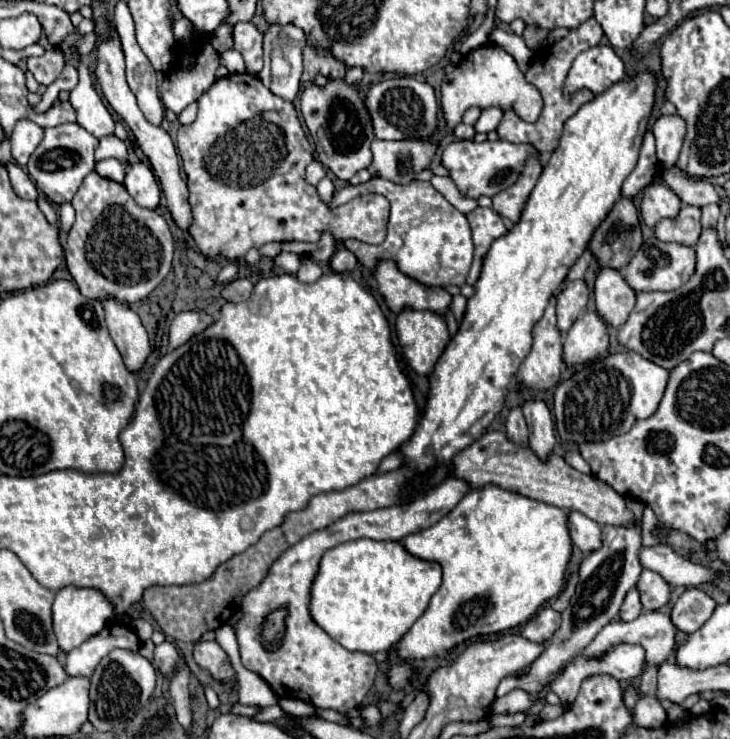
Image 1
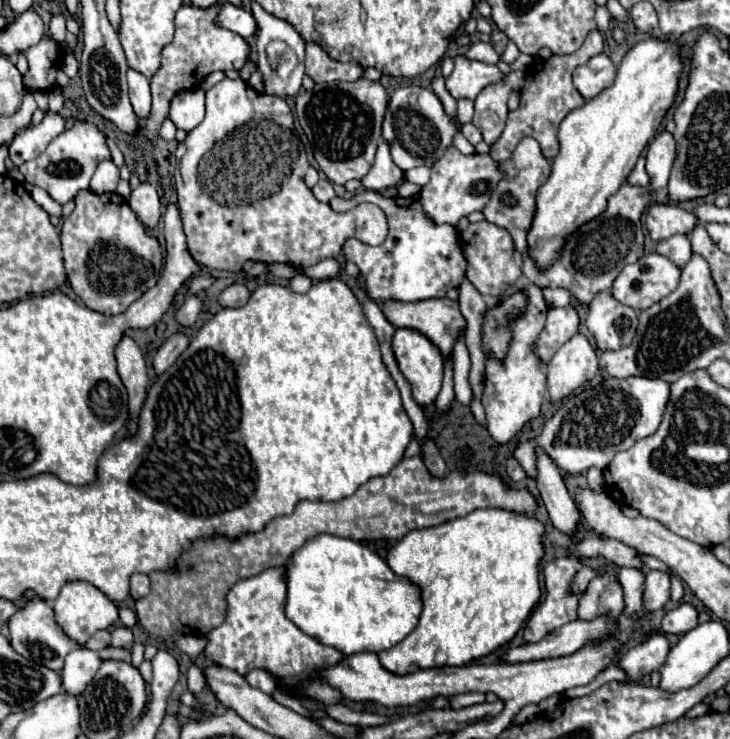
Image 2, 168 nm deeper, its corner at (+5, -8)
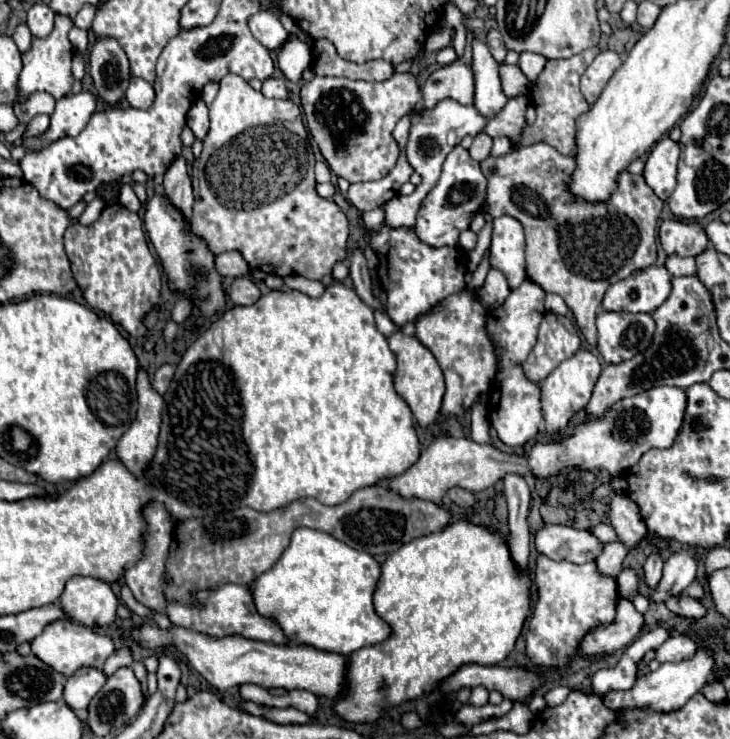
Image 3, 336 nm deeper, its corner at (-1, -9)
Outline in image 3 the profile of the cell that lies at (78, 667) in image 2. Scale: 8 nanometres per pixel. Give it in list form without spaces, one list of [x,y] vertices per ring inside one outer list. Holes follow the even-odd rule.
[[[93,666],[79,668],[65,682],[65,692],[63,692],[65,702],[73,710],[87,708],[89,702],[91,702],[91,698],[93,698],[93,694],[97,694],[97,690],[101,690],[101,686],[105,684],[105,678],[107,676],[99,668],[93,668]]]

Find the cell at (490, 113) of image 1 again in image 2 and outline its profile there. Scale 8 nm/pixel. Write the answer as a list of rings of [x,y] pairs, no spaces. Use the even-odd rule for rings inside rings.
[[[513,71],[507,73],[507,77],[499,83],[491,83],[481,89],[481,93],[475,99],[475,115],[473,115],[473,125],[479,127],[483,133],[483,139],[487,145],[493,145],[501,131],[505,129],[505,119],[507,119],[507,99],[509,93],[515,89],[521,89],[525,81],[523,71]]]

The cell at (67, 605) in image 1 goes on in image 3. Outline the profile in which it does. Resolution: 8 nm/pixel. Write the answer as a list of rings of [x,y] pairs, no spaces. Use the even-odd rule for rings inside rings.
[[[73,576],[59,604],[69,620],[87,628],[109,628],[117,620],[119,600],[111,586],[89,576]]]

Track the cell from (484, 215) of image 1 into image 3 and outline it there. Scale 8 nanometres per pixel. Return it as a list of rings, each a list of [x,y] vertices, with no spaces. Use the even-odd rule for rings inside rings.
[[[501,216],[493,220],[491,248],[489,248],[489,264],[503,272],[509,282],[509,288],[515,290],[527,280],[525,274],[525,236],[523,226],[511,218]]]

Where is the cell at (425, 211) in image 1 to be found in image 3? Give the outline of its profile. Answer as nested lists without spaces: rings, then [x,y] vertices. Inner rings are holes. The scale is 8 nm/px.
[[[381,224],[379,230],[367,230],[369,246],[379,258],[379,280],[387,292],[387,314],[397,324],[403,326],[407,322],[415,322],[419,314],[433,308],[437,302],[465,288],[465,272],[467,272],[467,256],[457,246],[441,246],[433,248],[423,244],[415,232],[415,228],[399,226],[393,228],[389,224]]]

